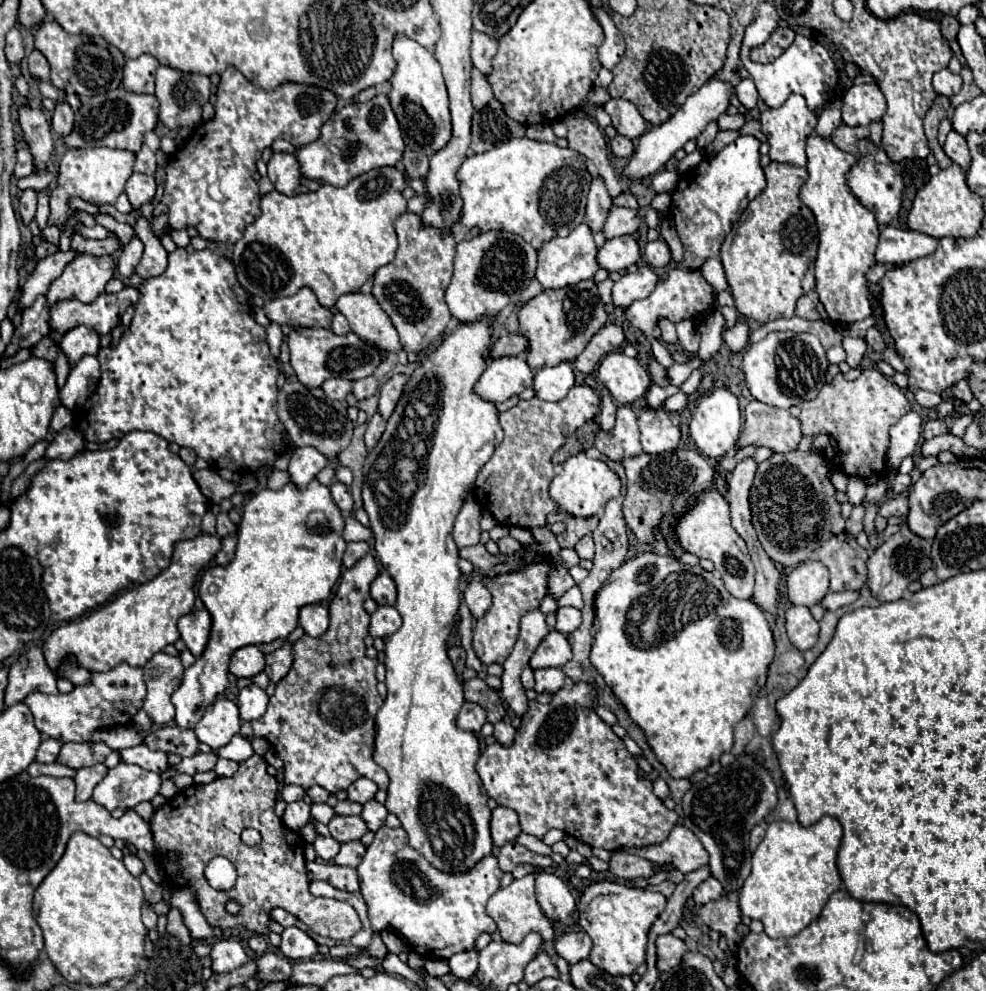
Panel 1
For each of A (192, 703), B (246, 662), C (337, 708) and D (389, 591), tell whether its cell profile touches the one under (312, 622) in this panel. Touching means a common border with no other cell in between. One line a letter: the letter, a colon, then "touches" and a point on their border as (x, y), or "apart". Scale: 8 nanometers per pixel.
A: touches (304, 606)
B: apart
C: touches (327, 627)
D: apart

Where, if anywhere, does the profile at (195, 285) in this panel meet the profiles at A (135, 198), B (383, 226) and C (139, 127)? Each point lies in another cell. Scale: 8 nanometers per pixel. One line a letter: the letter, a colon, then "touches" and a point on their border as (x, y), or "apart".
A: apart
B: touches (237, 279)
C: apart

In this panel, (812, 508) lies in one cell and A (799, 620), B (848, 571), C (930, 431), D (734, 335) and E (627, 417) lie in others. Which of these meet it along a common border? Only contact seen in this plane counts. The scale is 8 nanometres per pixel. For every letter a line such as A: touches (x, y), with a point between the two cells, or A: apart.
A: apart
B: touches (825, 540)
C: apart
D: apart
E: apart

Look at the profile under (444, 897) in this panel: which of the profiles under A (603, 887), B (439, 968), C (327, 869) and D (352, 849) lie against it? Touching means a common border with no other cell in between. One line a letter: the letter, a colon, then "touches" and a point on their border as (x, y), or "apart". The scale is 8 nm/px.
A: apart
B: touches (437, 958)
C: touches (358, 880)
D: touches (362, 856)

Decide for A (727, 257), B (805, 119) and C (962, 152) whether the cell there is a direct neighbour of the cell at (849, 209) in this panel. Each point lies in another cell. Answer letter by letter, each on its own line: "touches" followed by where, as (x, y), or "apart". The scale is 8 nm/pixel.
A: touches (815, 224)
B: touches (805, 149)
C: apart

